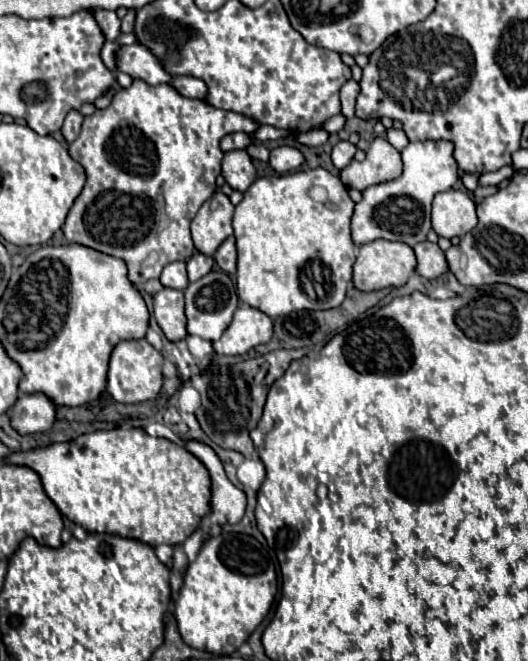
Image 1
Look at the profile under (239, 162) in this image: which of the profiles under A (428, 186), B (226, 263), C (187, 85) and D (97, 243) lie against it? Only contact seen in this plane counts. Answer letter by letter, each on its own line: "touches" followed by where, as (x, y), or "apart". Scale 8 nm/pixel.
A: apart
B: apart
C: apart
D: touches (221, 163)

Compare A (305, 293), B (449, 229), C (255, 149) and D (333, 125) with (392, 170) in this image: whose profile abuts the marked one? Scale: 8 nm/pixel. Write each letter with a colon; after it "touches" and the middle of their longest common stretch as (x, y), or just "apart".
A: touches (342, 182)
B: apart
C: apart
D: apart

